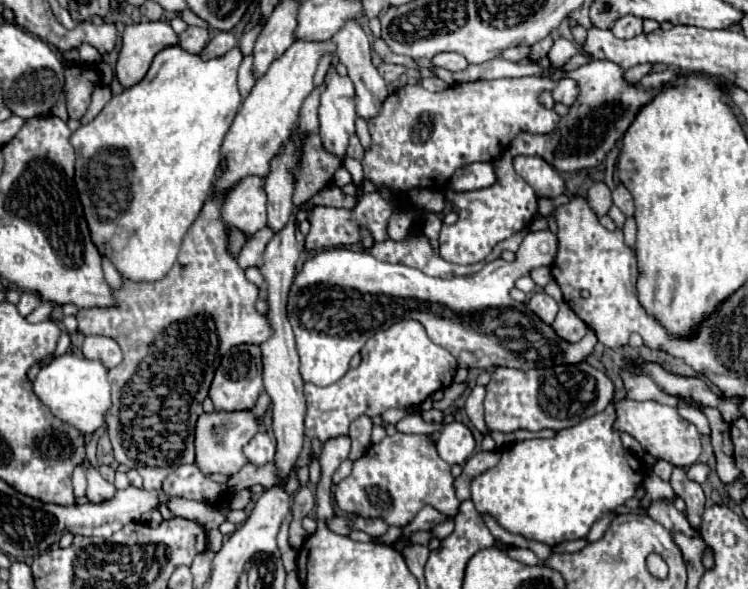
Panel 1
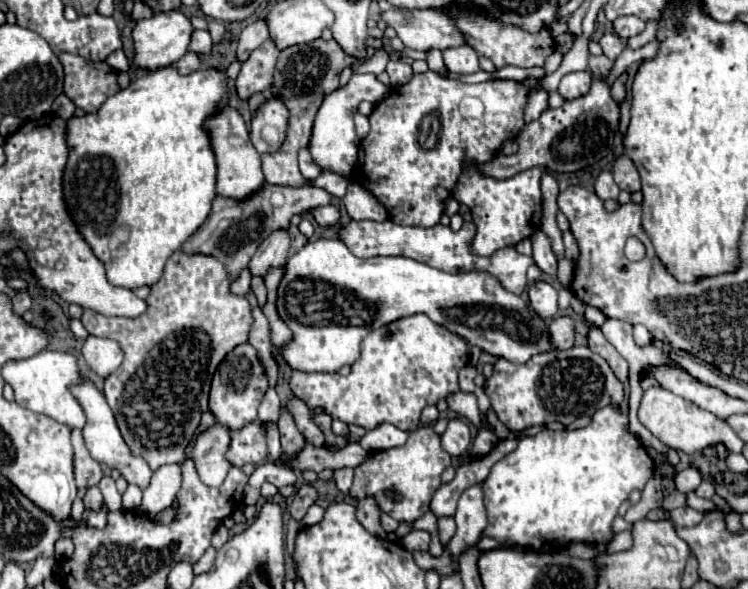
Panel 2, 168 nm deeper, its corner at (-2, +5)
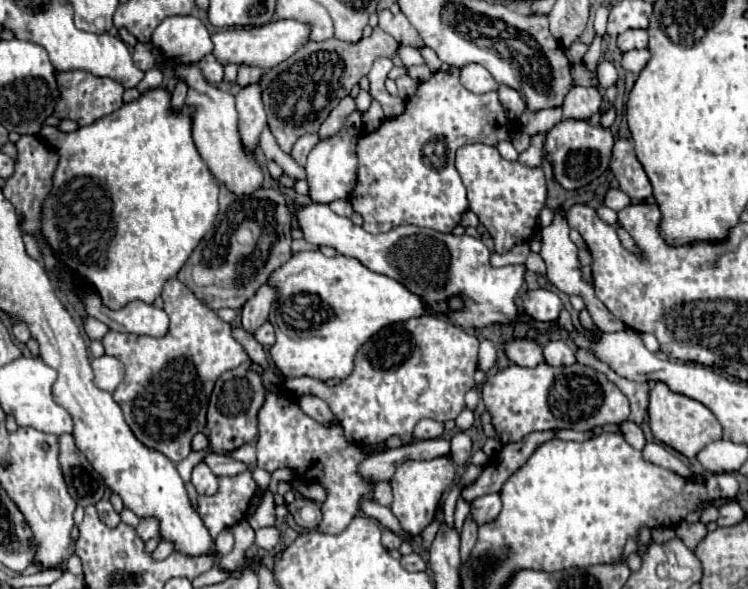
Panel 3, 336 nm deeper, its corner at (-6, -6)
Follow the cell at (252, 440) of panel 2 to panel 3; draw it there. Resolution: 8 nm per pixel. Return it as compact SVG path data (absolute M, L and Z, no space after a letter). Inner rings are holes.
M207 453L203 457L203 463L207 463L215 475L237 475L247 469L247 465L243 465L241 461L235 461L233 457L219 453Z

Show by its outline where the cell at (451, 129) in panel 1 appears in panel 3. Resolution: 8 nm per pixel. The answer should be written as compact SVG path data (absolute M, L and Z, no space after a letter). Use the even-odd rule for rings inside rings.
M457 67L433 73L431 79L419 83L417 93L407 101L403 115L385 119L379 129L375 129L373 133L359 135L357 139L359 183L353 191L351 205L353 211L357 211L363 217L363 229L369 233L383 233L399 225L417 225L441 233L451 233L459 225L461 215L469 209L465 185L455 169L455 151L467 143L497 145L499 141L509 139L507 127L513 127L513 123L507 119L495 91L483 95L467 91L459 81Z

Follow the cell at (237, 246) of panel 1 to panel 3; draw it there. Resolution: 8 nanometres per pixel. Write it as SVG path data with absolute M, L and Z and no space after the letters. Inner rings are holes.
M219 185L219 215L215 225L211 227L211 231L207 231L207 235L201 239L201 243L195 247L195 251L191 253L191 263L187 259L187 263L183 265L183 269L179 271L177 279L187 285L195 297L211 307L213 311L219 311L223 307L229 309L241 309L243 303L247 299L251 299L251 295L255 295L255 291L267 283L269 275L281 267L283 263L287 263L287 259L291 257L291 247L289 247L289 231L291 231L291 211L285 205L283 195L277 189L257 189L251 195L235 195L231 191L227 191L227 187Z

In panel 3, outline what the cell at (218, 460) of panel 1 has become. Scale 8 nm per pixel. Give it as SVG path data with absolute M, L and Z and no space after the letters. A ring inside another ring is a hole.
M199 463L199 465L193 469L191 483L193 483L193 487L197 489L197 493L201 493L201 495L213 495L213 493L217 491L217 487L219 487L217 477L213 475L213 471L211 471L205 463Z

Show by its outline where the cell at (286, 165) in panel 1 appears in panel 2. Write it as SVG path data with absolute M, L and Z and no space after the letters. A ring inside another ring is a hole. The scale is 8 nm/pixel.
M275 230L263 244L257 248L255 256L249 262L251 274L265 276L269 268L283 266L289 258L289 234L287 230Z

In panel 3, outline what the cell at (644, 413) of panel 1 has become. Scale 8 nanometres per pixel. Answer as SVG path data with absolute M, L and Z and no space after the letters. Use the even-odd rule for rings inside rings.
M655 383L651 389L649 425L657 441L673 447L685 457L695 457L705 445L721 439L721 425L717 417L703 403L671 391L665 383Z

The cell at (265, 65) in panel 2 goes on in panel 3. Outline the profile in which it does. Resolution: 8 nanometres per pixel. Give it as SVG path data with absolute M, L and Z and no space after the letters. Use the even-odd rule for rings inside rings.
M253 83L249 87L243 87L239 95L235 97L237 111L239 111L239 133L241 143L255 151L259 145L259 135L267 127L267 115L261 101L261 89L259 83Z

